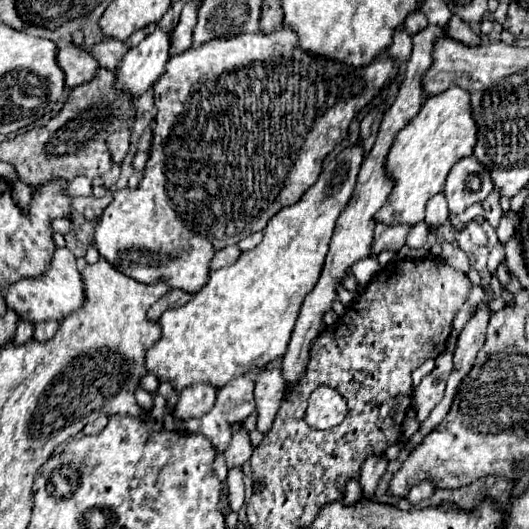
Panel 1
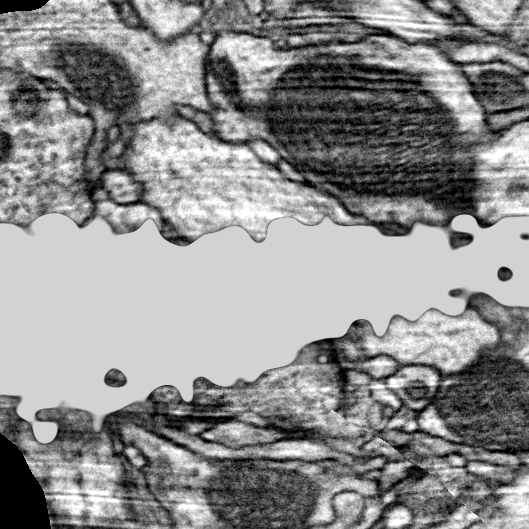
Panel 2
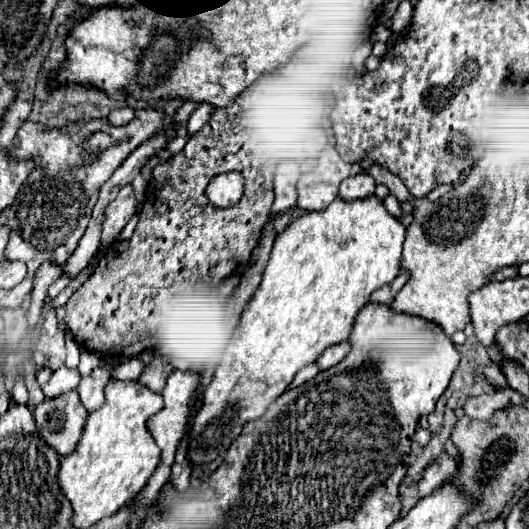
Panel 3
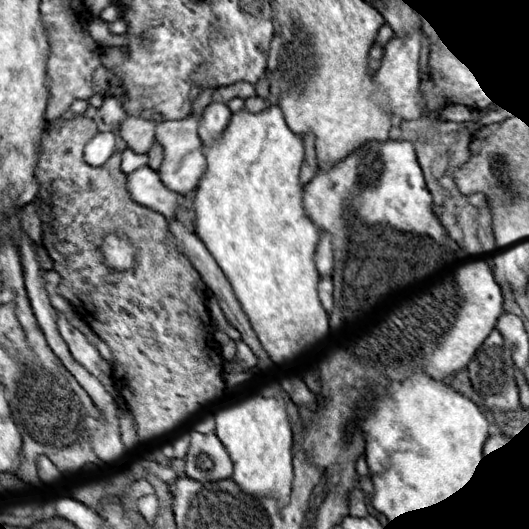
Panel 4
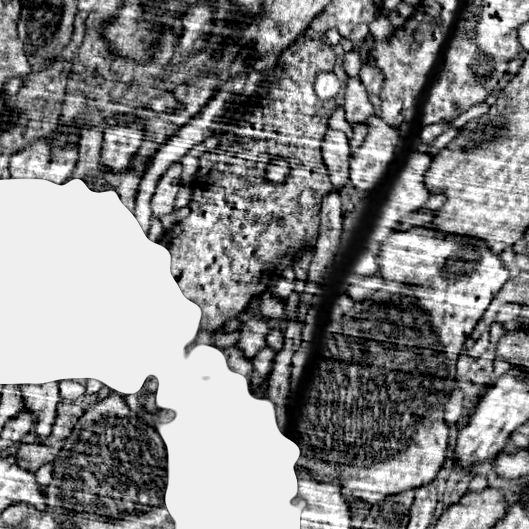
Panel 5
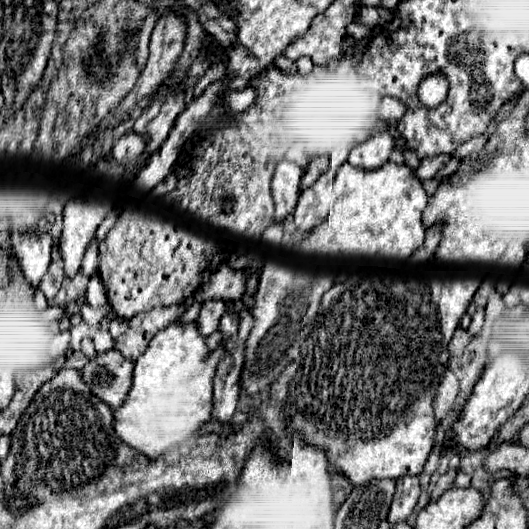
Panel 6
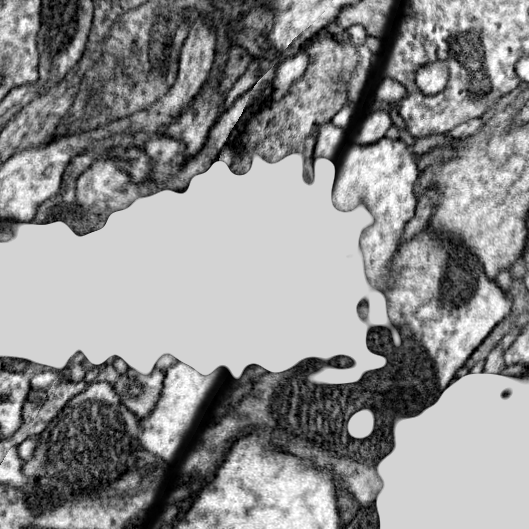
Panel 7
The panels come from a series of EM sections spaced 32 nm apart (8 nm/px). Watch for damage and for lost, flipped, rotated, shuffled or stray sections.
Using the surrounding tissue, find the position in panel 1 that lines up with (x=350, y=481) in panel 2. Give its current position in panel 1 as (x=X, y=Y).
(x=515, y=316)

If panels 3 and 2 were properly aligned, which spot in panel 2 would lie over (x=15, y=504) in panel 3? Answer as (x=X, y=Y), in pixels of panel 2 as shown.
(x=499, y=396)

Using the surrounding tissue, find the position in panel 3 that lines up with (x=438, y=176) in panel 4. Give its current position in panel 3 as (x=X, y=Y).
(x=451, y=405)

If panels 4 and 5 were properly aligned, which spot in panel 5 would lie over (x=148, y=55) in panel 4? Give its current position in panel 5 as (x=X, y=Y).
(x=403, y=50)

